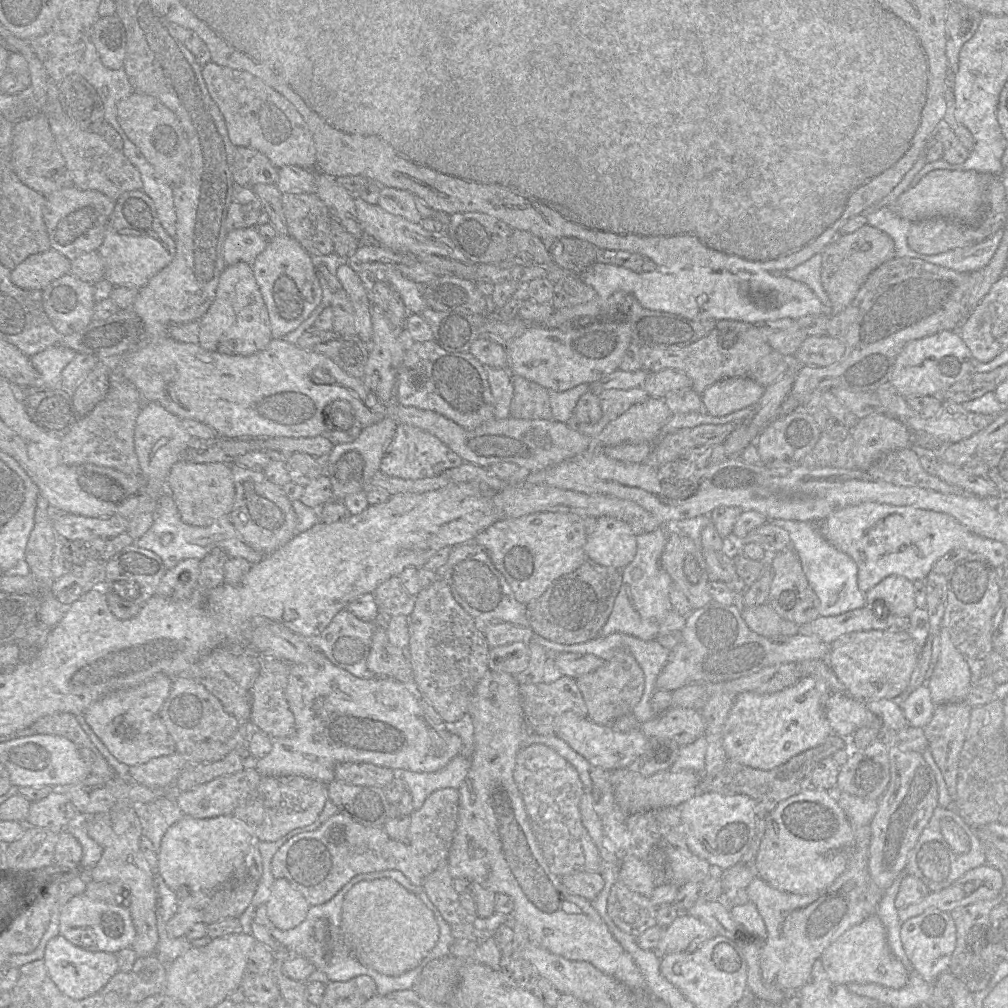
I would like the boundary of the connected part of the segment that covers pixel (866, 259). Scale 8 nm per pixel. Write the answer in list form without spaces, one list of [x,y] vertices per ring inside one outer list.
[[[865,224],[853,233],[838,236],[821,256],[821,283],[830,301],[831,314],[838,314],[852,302],[870,273],[895,257],[895,243],[885,232]]]

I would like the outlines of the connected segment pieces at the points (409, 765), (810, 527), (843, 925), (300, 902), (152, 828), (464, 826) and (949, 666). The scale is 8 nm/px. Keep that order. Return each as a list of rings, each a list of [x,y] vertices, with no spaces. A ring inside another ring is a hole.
[[[314,647],[308,662],[290,664],[285,698],[295,719],[295,733],[289,737],[271,738],[271,751],[258,759],[255,767],[262,775],[299,775],[328,784],[335,780],[334,769],[339,763],[371,763],[393,771],[435,772],[462,750],[462,740],[457,734],[448,726],[433,724],[424,715],[412,686],[371,674],[368,678],[357,678],[333,665]]]
[[[768,519],[768,523],[779,526],[789,533],[791,548],[798,554],[806,578],[820,600],[820,616],[836,616],[867,605],[865,593],[858,588],[857,564],[824,538],[818,522]]]
[[[837,792],[837,799],[851,822],[855,843],[847,868],[828,888],[814,894],[793,894],[773,888],[758,876],[746,888],[768,933],[761,955],[763,979],[787,992],[797,992],[808,982],[814,962],[844,932],[876,915],[884,894],[872,882],[868,871],[870,824],[877,812],[878,800],[863,799],[847,792]]]
[[[278,878],[271,886],[265,907],[269,920],[276,928],[289,930],[305,919],[309,904],[285,878]]]
[[[158,797],[145,805],[135,805],[135,812],[142,822],[142,834],[153,843],[158,858],[158,849],[164,833],[183,813],[175,800],[166,797]]]
[[[487,671],[474,690],[468,714],[474,726],[474,751],[470,769],[458,789],[457,827],[447,857],[450,876],[452,879],[467,878],[495,894],[508,895],[514,905],[510,916],[527,928],[529,942],[568,960],[587,961],[629,988],[646,991],[646,981],[640,969],[613,937],[591,901],[570,893],[560,877],[550,871],[532,831],[513,778],[516,757],[523,748],[526,730],[516,677],[504,672]]]
[[[945,627],[939,631],[940,656],[926,683],[935,705],[966,701],[972,686],[966,657],[954,646]]]

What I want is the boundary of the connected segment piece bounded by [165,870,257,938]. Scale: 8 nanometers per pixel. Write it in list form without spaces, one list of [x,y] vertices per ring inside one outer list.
[[[246,870],[246,876],[237,877],[236,880],[226,880],[219,884],[214,890],[194,890],[186,885],[178,887],[174,892],[177,900],[177,909],[174,915],[165,922],[167,933],[175,938],[183,937],[187,929],[196,922],[210,924],[226,917],[239,917],[248,907],[255,893],[257,880],[249,876]]]

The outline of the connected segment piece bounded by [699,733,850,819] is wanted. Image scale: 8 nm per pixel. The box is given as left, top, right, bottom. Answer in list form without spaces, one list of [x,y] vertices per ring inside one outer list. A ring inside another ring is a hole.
[[[832,733],[819,746],[808,749],[771,770],[754,769],[728,759],[715,777],[700,777],[699,792],[746,795],[754,801],[757,819],[767,818],[780,802],[811,787],[812,771],[819,761],[828,757],[833,758],[836,751],[848,745],[850,746],[848,739]]]

